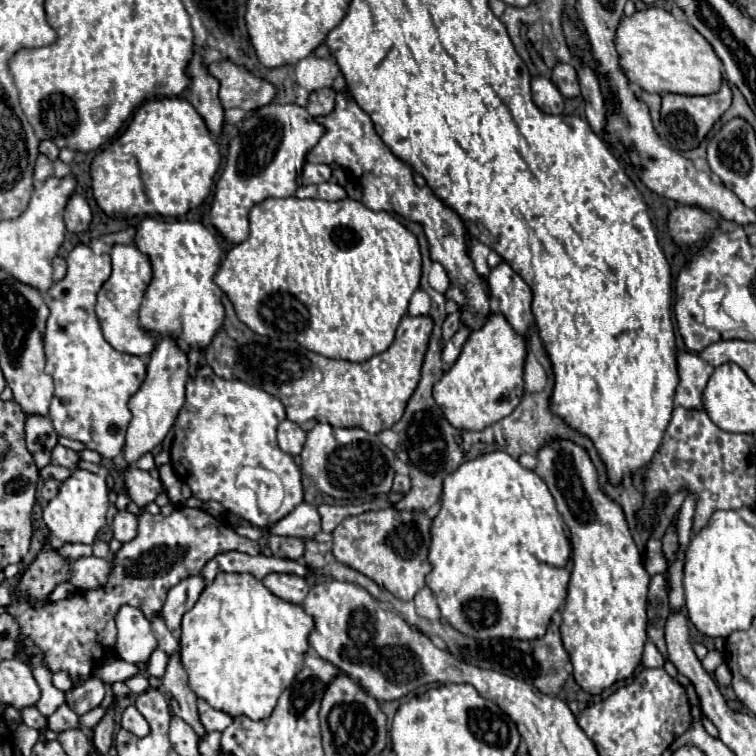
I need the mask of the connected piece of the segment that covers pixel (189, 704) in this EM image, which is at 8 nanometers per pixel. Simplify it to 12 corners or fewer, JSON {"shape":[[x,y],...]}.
{"shape":[[178,651],[170,655],[162,689],[174,715],[198,735],[204,727]]}

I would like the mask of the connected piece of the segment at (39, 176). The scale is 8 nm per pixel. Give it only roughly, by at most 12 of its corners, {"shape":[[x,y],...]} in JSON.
{"shape":[[38,155],[34,179],[44,183],[52,177],[52,161],[46,155]]}

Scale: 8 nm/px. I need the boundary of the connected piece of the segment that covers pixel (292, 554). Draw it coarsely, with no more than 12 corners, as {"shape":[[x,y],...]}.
{"shape":[[296,537],[272,539],[276,557],[298,561],[304,555],[304,541]]}

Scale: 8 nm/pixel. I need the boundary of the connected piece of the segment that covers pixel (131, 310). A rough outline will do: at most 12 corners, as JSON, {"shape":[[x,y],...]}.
{"shape":[[112,245],[112,273],[96,297],[104,339],[144,357],[154,337],[138,325],[152,279],[136,245]]}

